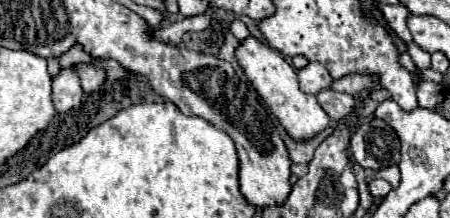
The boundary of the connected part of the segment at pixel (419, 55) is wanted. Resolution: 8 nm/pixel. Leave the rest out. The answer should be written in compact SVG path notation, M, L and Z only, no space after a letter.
M408 43L408 53L410 53L410 57L412 57L412 61L416 63L418 69L428 69L430 67L430 53L420 49L420 45Z

